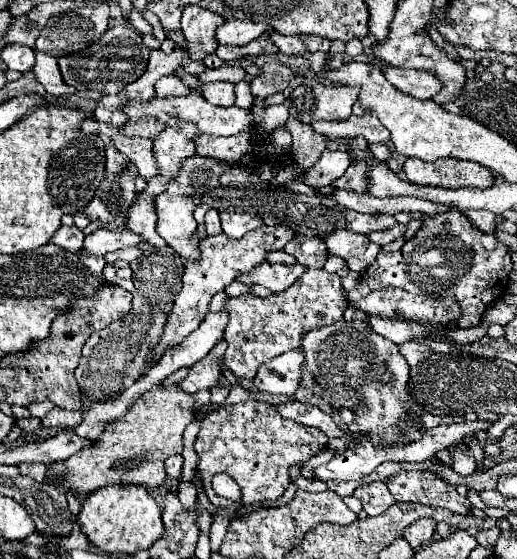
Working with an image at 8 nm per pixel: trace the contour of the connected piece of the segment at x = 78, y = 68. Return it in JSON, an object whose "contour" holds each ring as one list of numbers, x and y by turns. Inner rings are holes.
{"contour":[[120,24,106,30,102,38,88,50,58,58,58,66,64,84,74,86,78,90,98,90,104,96,108,96,108,94,122,92,126,84,138,80,146,70,148,56,150,56,150,48,142,42,142,36,132,26]]}

